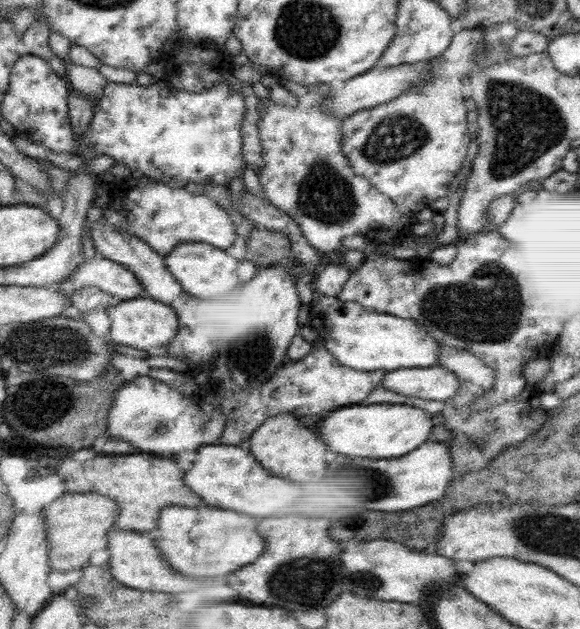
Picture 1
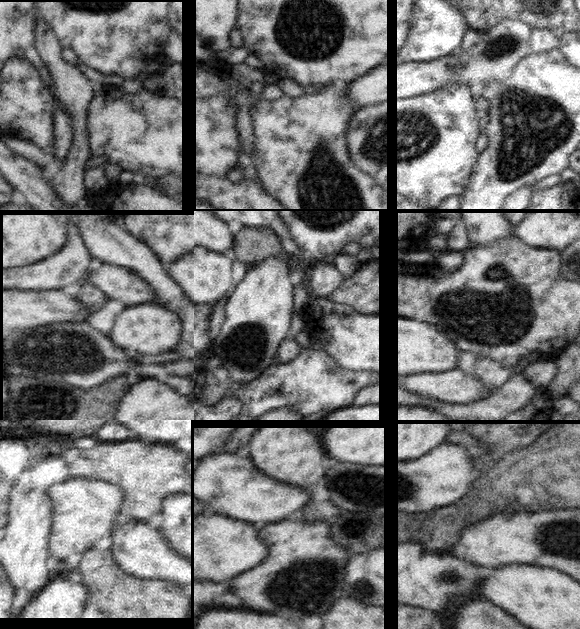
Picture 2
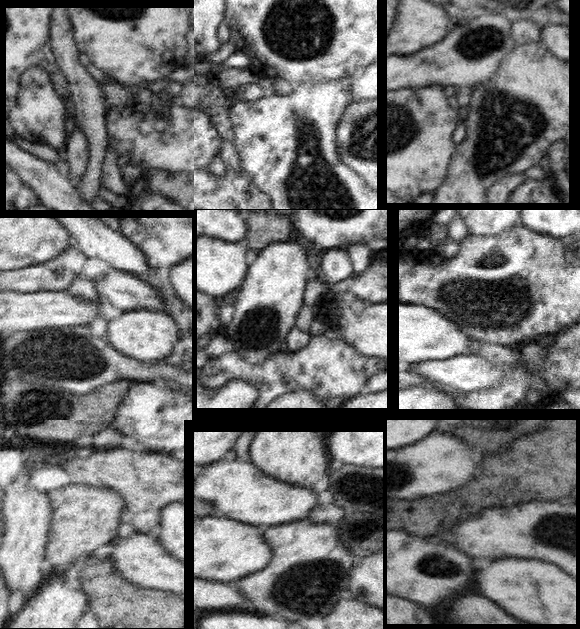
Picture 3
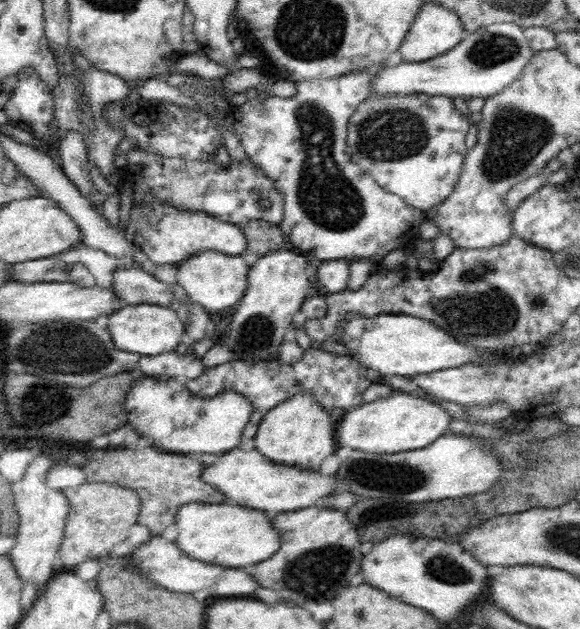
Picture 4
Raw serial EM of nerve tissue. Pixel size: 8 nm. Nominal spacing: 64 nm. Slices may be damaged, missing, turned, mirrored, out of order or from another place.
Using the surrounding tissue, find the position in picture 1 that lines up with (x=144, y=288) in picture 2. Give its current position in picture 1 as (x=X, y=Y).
(x=142, y=283)

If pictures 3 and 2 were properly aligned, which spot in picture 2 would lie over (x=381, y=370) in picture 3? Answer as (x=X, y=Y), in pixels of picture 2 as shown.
(x=370, y=383)

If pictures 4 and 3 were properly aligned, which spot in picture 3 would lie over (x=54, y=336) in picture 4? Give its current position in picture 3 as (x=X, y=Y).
(x=52, y=344)

